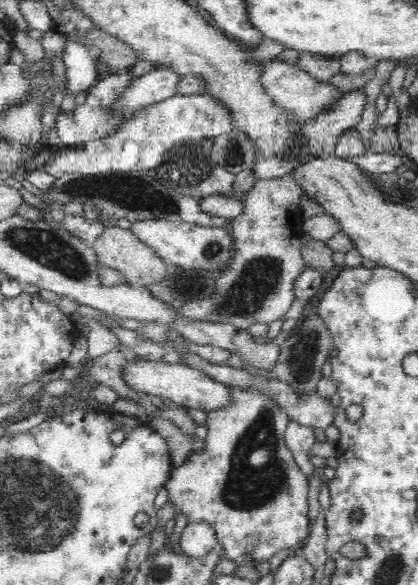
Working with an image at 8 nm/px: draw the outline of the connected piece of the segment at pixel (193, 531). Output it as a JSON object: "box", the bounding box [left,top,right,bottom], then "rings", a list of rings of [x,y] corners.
{"box":[179,520,218,555],"rings":[[[189,520],[179,533],[182,552],[202,555],[218,547],[218,532],[207,520]]]}

